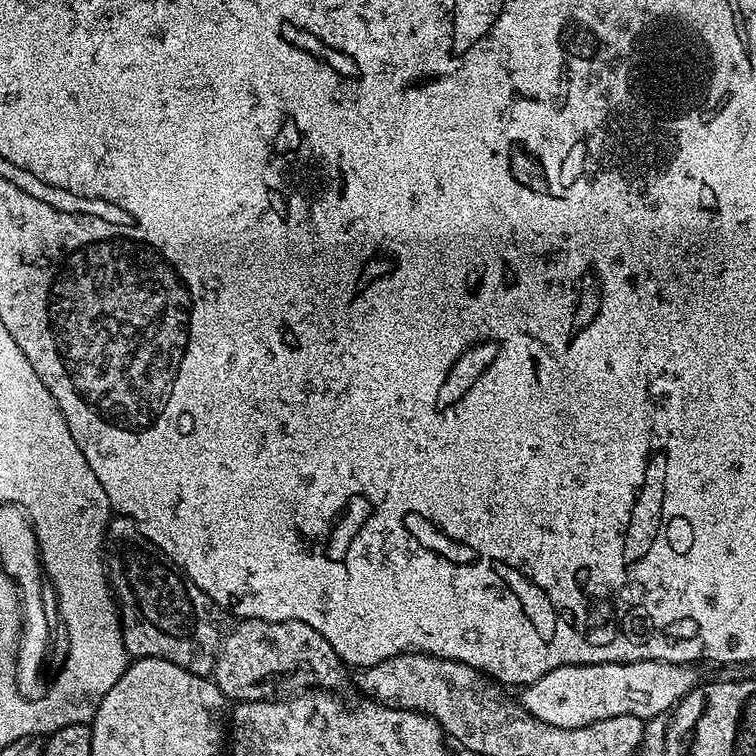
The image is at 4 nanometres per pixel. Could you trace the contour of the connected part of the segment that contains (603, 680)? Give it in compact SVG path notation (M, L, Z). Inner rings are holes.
M643 660L633 664L571 664L562 666L558 670L550 670L550 674L527 685L521 691L524 693L518 696L518 700L531 716L550 726L585 728L599 720L619 716L637 716L638 719L647 722L671 713L672 709L679 704L680 699L691 688L696 687L698 683L696 670L691 664L671 664L661 660Z

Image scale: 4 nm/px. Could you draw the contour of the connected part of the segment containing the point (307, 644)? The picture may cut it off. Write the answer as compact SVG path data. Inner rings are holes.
M240 620L232 633L220 641L220 653L216 656L214 679L218 690L222 690L225 701L243 702L246 700L270 700L285 694L300 694L305 690L336 690L344 684L346 665L338 658L334 646L306 622L283 620L270 622L266 620Z

